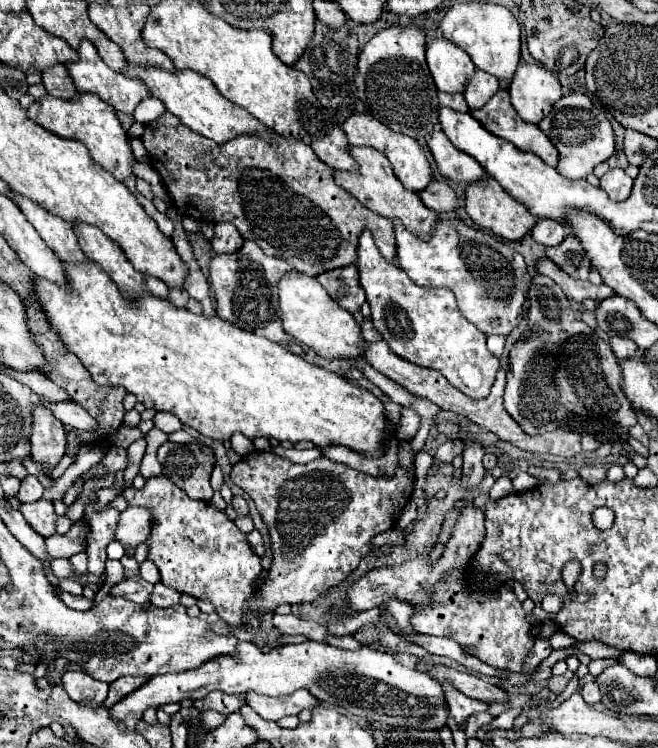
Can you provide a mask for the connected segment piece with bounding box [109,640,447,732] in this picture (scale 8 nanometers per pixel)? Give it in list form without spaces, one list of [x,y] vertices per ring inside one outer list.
[[[311,640],[303,644],[277,646],[267,654],[263,654],[253,642],[239,642],[235,658],[213,658],[211,662],[199,666],[199,670],[151,676],[139,690],[121,698],[109,712],[113,720],[133,732],[147,708],[157,708],[167,702],[181,702],[185,698],[199,700],[213,690],[227,694],[245,694],[251,690],[265,696],[283,696],[299,688],[309,690],[315,698],[327,702],[329,706],[343,706],[349,714],[361,716],[369,722],[379,720],[389,726],[419,730],[439,730],[447,722],[443,688],[429,674],[405,668],[391,654],[377,652],[367,646],[349,652]]]

